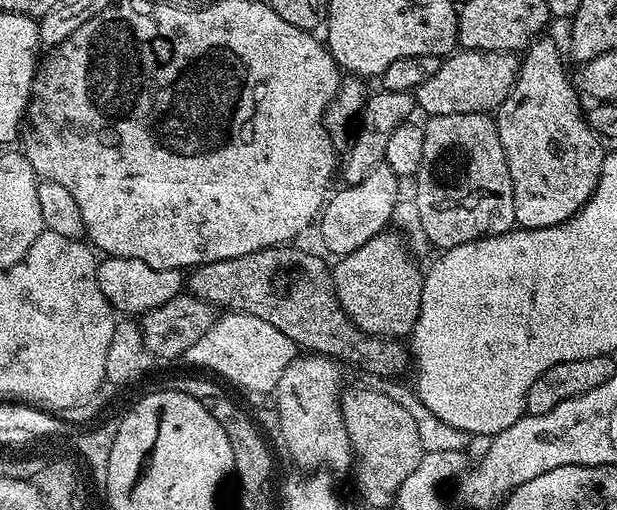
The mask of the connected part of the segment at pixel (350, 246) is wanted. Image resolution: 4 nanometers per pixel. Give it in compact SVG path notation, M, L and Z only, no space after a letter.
M381 164L366 176L366 180L358 180L353 186L345 185L337 194L335 191L325 201L318 219L325 248L335 256L343 256L362 248L366 240L374 240L374 236L385 233L392 222L394 208L402 201L400 186L402 179L390 167Z

